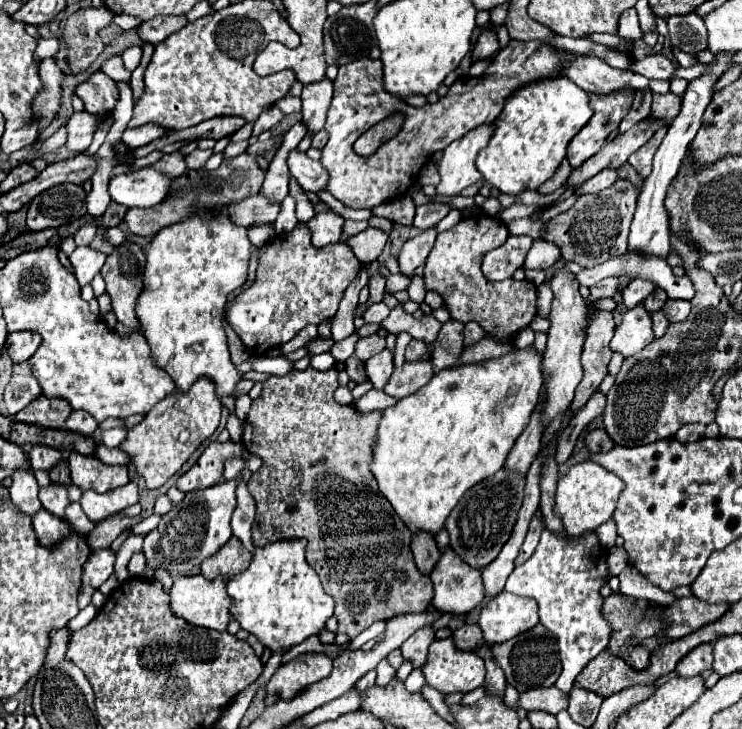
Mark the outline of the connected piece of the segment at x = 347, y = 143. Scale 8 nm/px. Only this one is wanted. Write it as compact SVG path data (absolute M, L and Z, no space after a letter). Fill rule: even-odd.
M509 41L507 47L499 49L493 57L493 61L489 63L487 71L481 77L469 77L469 79L457 79L445 97L439 97L437 103L427 103L423 107L411 107L405 101L401 101L399 97L393 97L389 93L385 93L383 81L381 81L381 61L377 59L369 59L369 57L361 57L353 63L341 65L339 67L339 75L335 79L335 93L333 93L333 101L331 107L327 111L327 121L325 121L325 131L329 133L329 141L323 147L323 155L321 155L321 165L327 169L329 173L329 185L327 191L339 199L341 203L345 203L347 207L355 207L355 209L371 209L375 205L387 203L393 197L401 197L405 195L415 183L417 183L417 173L419 169L431 159L433 153L443 151L449 143L461 139L465 133L473 131L475 127L483 125L483 123L491 123L499 117L505 99L519 87L537 81L537 79L545 79L545 77L555 77L559 75L559 57L547 47L541 45L539 41ZM401 111L405 115L405 125L399 131L397 137L393 137L391 141L383 143L381 149L373 155L369 155L367 159L361 155L355 155L353 151L353 143L357 141L359 135L365 133L365 127L373 127L375 123L379 123L381 119L385 119L387 115Z

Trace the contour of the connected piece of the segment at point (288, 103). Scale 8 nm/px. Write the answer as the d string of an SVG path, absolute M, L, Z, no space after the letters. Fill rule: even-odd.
M285 95L277 101L277 107L287 115L287 113L295 113L301 109L301 99L299 97L291 97L291 95Z

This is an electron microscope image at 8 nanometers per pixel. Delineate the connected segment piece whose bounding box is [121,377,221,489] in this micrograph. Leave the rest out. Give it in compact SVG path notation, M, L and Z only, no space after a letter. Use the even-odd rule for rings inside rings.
M209 377L197 379L189 391L173 391L165 401L159 401L139 425L127 431L121 449L129 453L137 473L147 481L149 489L161 487L171 475L175 475L181 465L191 457L191 453L209 439L221 419L221 403L215 393L215 385Z

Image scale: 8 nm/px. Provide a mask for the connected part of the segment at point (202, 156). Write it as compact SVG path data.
M195 149L191 155L187 155L187 157L185 157L187 167L189 167L189 169L201 169L201 165L205 165L205 163L207 163L207 159L209 159L211 155L213 155L213 149L209 149L209 151Z

